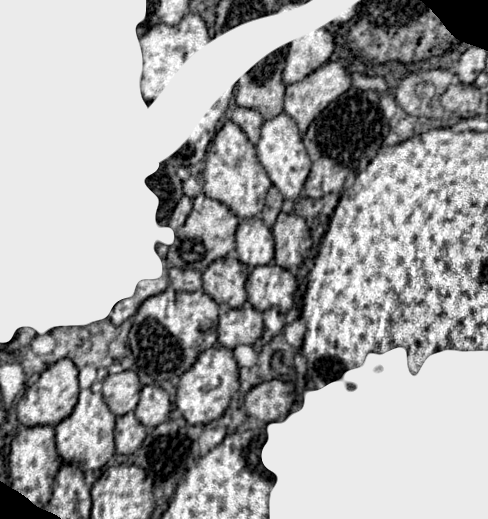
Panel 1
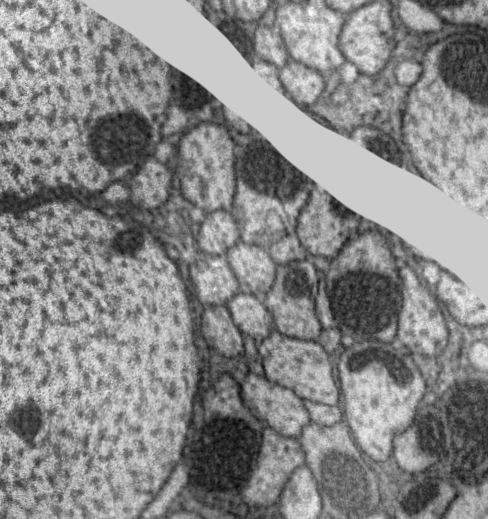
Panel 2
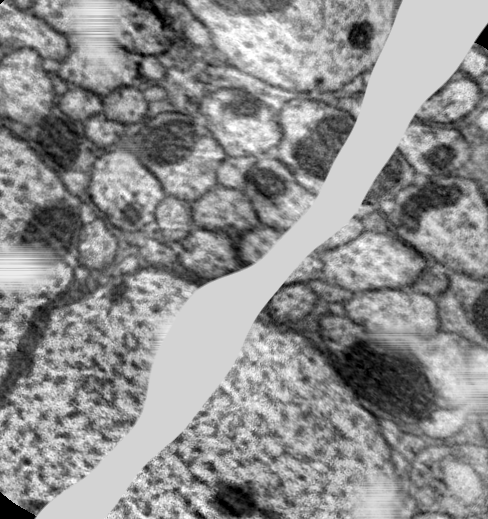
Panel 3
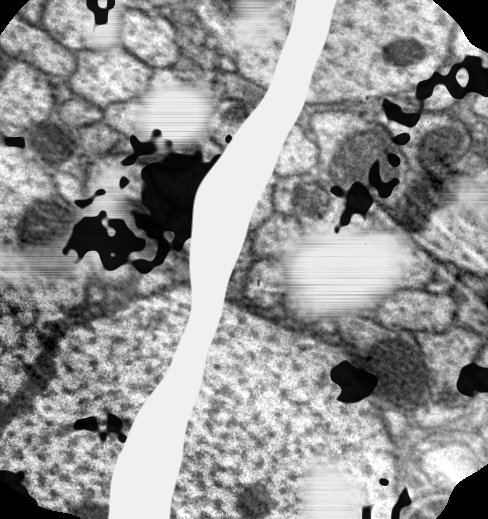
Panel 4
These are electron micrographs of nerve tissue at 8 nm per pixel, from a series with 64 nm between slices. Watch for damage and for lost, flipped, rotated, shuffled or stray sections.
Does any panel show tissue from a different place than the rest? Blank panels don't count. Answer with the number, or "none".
none

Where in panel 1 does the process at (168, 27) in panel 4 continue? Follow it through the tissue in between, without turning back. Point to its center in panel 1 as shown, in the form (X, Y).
(53, 396)

